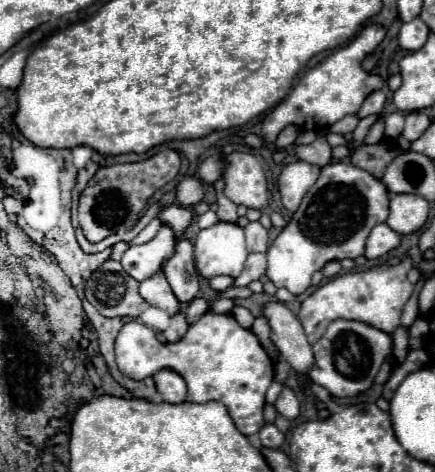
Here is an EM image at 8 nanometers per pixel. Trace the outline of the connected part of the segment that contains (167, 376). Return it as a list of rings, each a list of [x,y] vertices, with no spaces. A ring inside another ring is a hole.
[[[162,368],[160,372],[154,374],[154,380],[156,380],[156,388],[162,394],[164,402],[178,404],[186,400],[186,382],[178,372],[170,368]]]

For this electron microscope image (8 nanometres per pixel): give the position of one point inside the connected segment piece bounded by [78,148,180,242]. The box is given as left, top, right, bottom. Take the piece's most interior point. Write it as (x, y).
(117, 194)

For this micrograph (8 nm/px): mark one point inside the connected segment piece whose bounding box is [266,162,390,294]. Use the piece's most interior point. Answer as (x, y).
(333, 222)

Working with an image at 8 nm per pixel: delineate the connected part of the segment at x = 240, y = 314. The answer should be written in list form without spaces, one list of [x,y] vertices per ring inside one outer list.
[[[234,308],[234,310],[232,310],[232,316],[236,318],[236,322],[238,322],[242,328],[252,328],[254,316],[252,316],[250,310],[246,310],[246,308]]]

